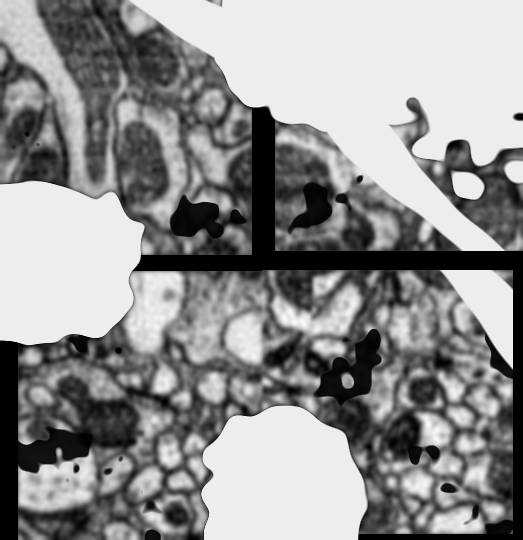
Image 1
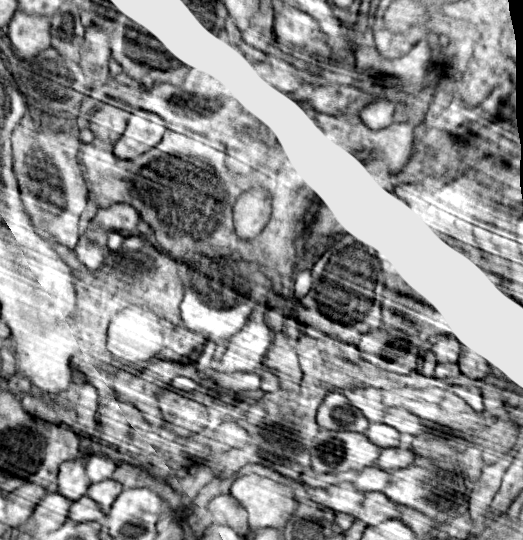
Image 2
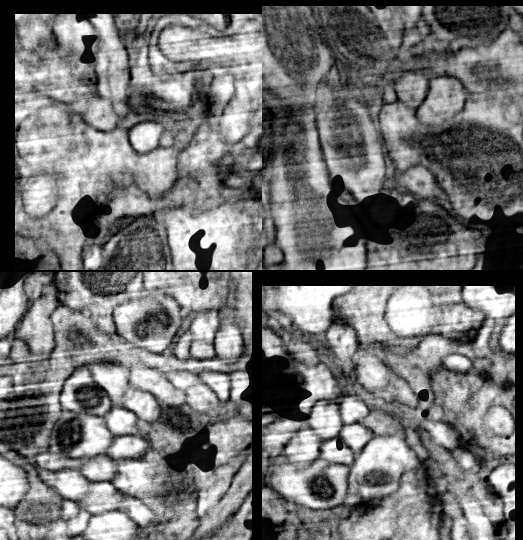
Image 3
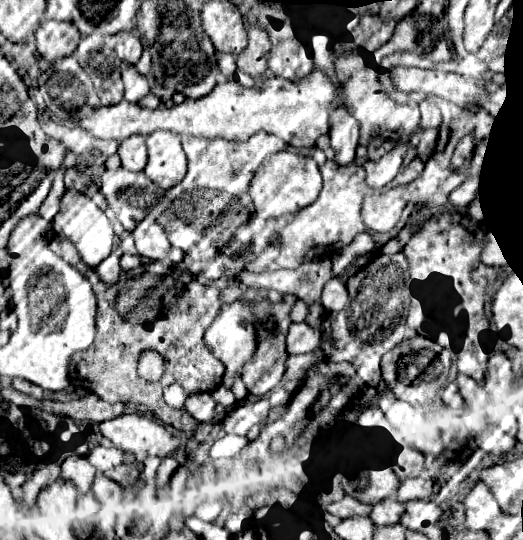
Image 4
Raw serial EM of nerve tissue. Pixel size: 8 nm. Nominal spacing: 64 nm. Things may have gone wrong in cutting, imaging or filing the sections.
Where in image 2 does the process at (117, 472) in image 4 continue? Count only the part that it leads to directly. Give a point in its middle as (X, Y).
(130, 476)

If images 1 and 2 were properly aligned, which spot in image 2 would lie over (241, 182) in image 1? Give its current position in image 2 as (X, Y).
(146, 192)

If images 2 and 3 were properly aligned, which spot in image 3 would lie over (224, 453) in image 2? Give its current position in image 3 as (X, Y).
(488, 439)

